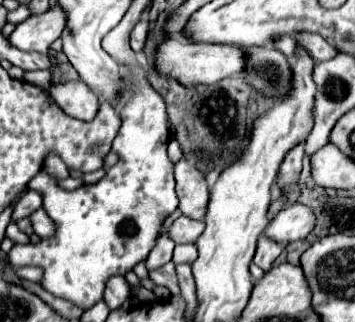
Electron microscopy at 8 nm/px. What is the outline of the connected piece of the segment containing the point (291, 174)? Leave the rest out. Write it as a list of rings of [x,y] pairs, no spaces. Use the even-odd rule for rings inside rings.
[[[300,142],[284,158],[280,172],[278,172],[278,180],[276,180],[276,190],[290,188],[296,196],[300,194],[298,176],[300,176],[300,170],[302,170],[302,158],[304,158],[304,144]]]

